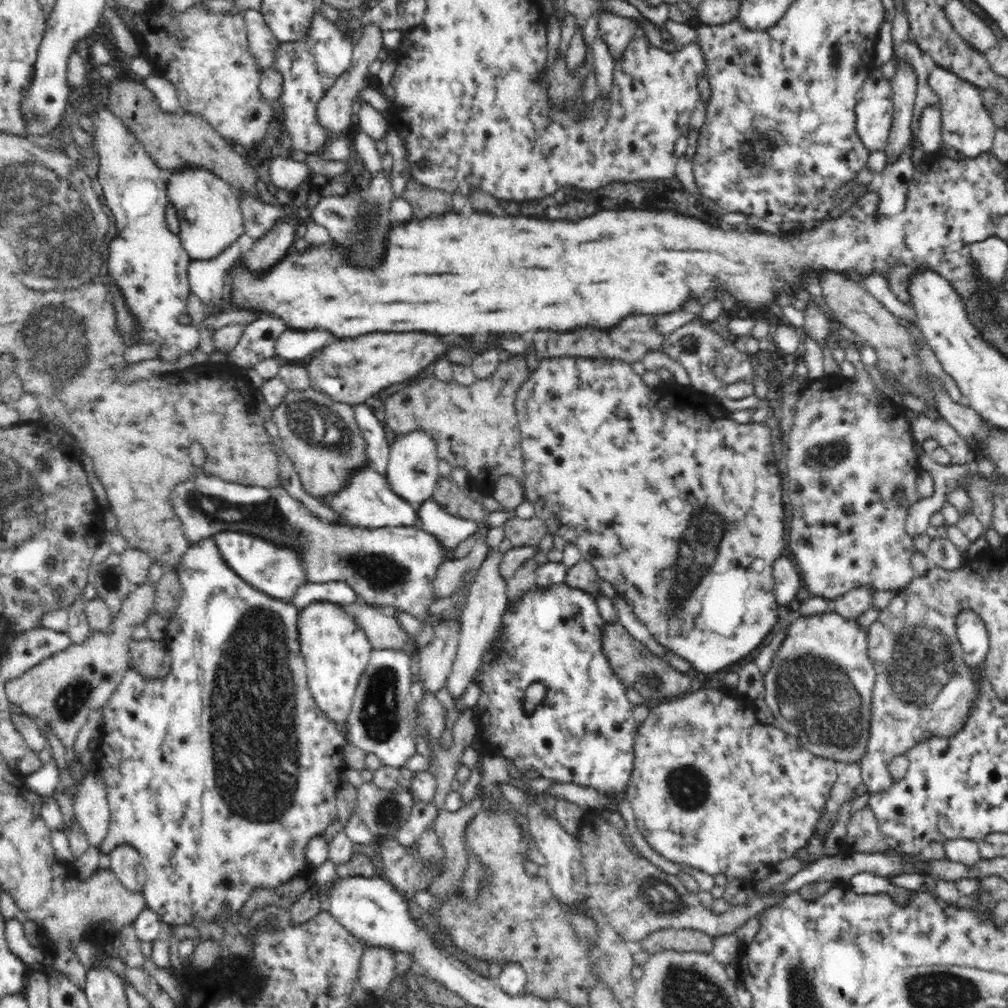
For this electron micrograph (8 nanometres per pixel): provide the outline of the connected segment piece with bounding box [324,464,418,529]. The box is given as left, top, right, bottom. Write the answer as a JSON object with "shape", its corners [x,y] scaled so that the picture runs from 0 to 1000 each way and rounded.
{"shape":[[[368,460],[351,466],[345,474],[343,484],[339,484],[337,488],[329,490],[327,494],[323,494],[321,499],[334,512],[338,512],[341,521],[351,522],[361,525],[382,525],[391,522],[415,522],[414,506],[403,496],[395,493],[386,482],[381,471],[374,468]]]}

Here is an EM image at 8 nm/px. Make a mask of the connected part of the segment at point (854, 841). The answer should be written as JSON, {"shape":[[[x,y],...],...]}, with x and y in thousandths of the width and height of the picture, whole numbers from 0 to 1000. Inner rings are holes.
{"shape":[[[861,798],[844,808],[840,818],[840,829],[835,833],[835,841],[837,839],[841,839],[841,841],[852,846],[883,844],[881,836],[879,836],[879,829],[871,820],[871,813]]]}

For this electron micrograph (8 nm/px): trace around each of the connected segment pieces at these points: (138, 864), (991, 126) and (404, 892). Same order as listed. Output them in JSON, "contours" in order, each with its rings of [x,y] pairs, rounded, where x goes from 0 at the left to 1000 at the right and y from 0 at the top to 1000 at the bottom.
{"contours":[[[[122,837],[108,845],[110,864],[125,882],[142,885],[146,867],[139,846],[132,839]]],[[[931,64],[923,71],[920,80],[932,97],[929,105],[934,111],[935,138],[939,150],[957,159],[973,156],[976,152],[983,154],[990,125],[974,102],[973,87]]],[[[428,819],[413,835],[412,841],[404,841],[390,832],[376,833],[377,847],[381,855],[381,865],[384,873],[402,891],[409,892],[414,883],[424,884],[432,869],[437,867],[436,859],[440,855],[439,844],[436,829]]]]}

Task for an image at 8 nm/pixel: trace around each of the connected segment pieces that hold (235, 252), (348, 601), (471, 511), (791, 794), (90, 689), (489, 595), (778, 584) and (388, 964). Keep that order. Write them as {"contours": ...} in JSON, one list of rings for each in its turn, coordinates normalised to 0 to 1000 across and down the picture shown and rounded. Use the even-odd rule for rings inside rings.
{"contours":[[[[240,231],[234,240],[231,240],[219,250],[220,257],[209,260],[190,259],[187,268],[187,280],[189,290],[199,297],[203,308],[208,313],[228,310],[232,307],[226,296],[226,286],[221,286],[220,276],[225,268],[232,266],[238,252],[248,248],[253,236]]],[[[339,575],[322,578],[304,577],[294,586],[294,590],[292,594],[288,595],[288,598],[297,605],[302,605],[310,597],[329,597],[339,601],[358,598],[355,589],[347,582],[347,578]]],[[[437,475],[431,484],[430,495],[446,511],[468,516],[473,520],[482,518],[480,502],[456,486],[448,475]]],[[[695,683],[685,688],[678,688],[670,694],[660,694],[644,702],[639,716],[632,721],[629,731],[628,765],[625,769],[619,790],[627,799],[632,820],[643,837],[661,851],[671,857],[681,857],[704,867],[733,870],[738,873],[759,872],[768,862],[770,856],[788,850],[792,842],[804,840],[802,833],[808,829],[811,815],[814,811],[817,799],[821,794],[825,779],[830,774],[831,757],[822,752],[799,744],[784,727],[768,718],[755,717],[746,702],[737,698],[737,693],[720,692],[715,683]]],[[[146,576],[133,581],[127,592],[121,597],[121,603],[112,611],[110,624],[105,627],[91,627],[79,639],[71,638],[65,645],[58,646],[29,663],[22,671],[7,675],[3,687],[7,693],[22,704],[23,709],[34,712],[41,721],[49,721],[64,742],[70,743],[82,718],[87,714],[89,705],[104,699],[115,682],[119,679],[124,667],[128,664],[127,640],[132,635],[131,627],[138,619],[144,619],[145,613],[155,603],[154,578]]],[[[499,543],[486,548],[482,556],[472,566],[471,575],[465,581],[462,599],[460,599],[460,603],[457,605],[453,650],[441,679],[445,688],[451,694],[456,694],[458,688],[462,687],[462,683],[468,678],[470,667],[478,661],[478,651],[482,649],[484,641],[486,641],[492,632],[492,627],[496,625],[498,612],[503,607],[504,591],[502,590],[502,575],[498,573],[494,563],[498,556],[498,545]]],[[[775,552],[768,557],[767,560],[767,574],[768,574],[768,590],[770,591],[771,599],[784,599],[785,596],[788,598],[788,591],[792,589],[792,585],[794,585],[794,574],[795,569],[792,569],[793,564],[789,560],[786,559],[786,556],[783,556],[779,552]]],[[[375,938],[364,939],[356,961],[358,978],[376,990],[383,989],[391,972],[392,959],[391,944]]]]}

